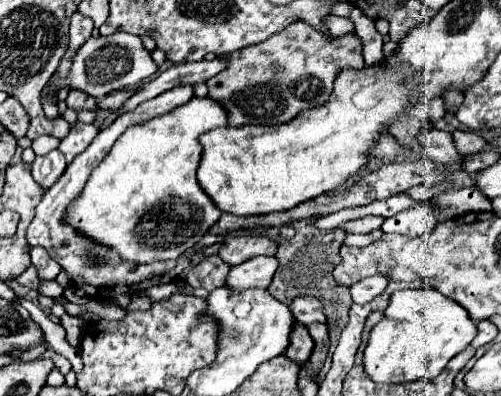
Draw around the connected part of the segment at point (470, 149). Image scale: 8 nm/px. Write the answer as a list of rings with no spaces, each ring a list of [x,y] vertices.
[[[453,131],[453,143],[461,155],[473,155],[485,149],[485,139],[475,131]]]

